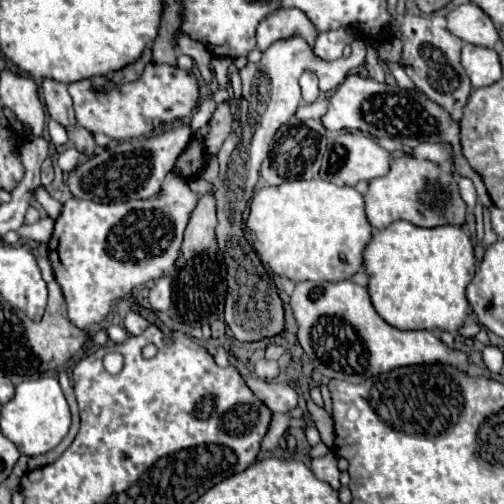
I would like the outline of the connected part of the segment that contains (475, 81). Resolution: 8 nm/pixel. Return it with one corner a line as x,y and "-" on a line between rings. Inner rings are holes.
464,44
464,48
462,48
462,66
464,66
466,74
470,76
472,88
490,86
496,80
500,80
500,76
502,76
498,54
492,48

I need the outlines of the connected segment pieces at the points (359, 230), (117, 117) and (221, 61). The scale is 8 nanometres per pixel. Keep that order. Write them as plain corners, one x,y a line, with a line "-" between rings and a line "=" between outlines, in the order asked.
322,178
294,180
284,184
268,184
259,180
254,196
250,198
250,214
246,220
252,235
252,246
264,264
272,268
274,274
290,278
294,282
314,280
314,282
336,282
348,280
362,266
362,252
372,236
372,226
364,214
364,198
350,186
336,186
=
152,62
146,64
140,78
136,78
134,82
124,82
122,92
120,86
114,84
108,76
94,76
72,82
68,84
68,92
74,100
78,126
86,128
92,134
100,132
120,142
150,134
156,126
156,118
158,126
188,118
200,100
200,84
194,72
182,70
178,66
152,64
=
214,56
214,58
212,58
214,76
216,76
216,80
218,80
218,84
220,84
222,88
228,88
228,84
230,84
228,66
230,66
230,58
220,58
220,56

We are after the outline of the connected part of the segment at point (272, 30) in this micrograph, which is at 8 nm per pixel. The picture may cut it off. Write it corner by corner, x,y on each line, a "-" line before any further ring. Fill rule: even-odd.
280,8
280,12
272,12
272,16
268,16
260,22
260,26
256,30
256,44
258,44
258,50
264,52
274,42
288,40
294,36
304,38
308,42
308,46
312,48
316,42
318,30
302,10

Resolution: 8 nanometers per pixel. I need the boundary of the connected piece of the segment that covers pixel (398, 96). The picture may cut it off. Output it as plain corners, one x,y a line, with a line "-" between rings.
352,74
332,94
330,104
328,104
328,112
322,118
322,124
330,132
360,130
360,132
370,134
370,136
388,136
388,138
398,140
406,148
414,148
420,142
444,142
444,144
450,144
452,146
452,164
454,164
454,168
462,176
468,176
474,182
476,192
478,192
478,200
484,206
492,204
482,178
470,168
468,160
462,154
458,122
438,102
430,100
428,96
424,96
418,90
408,90
408,88
400,88
398,84
376,82
376,80
368,78
368,76

